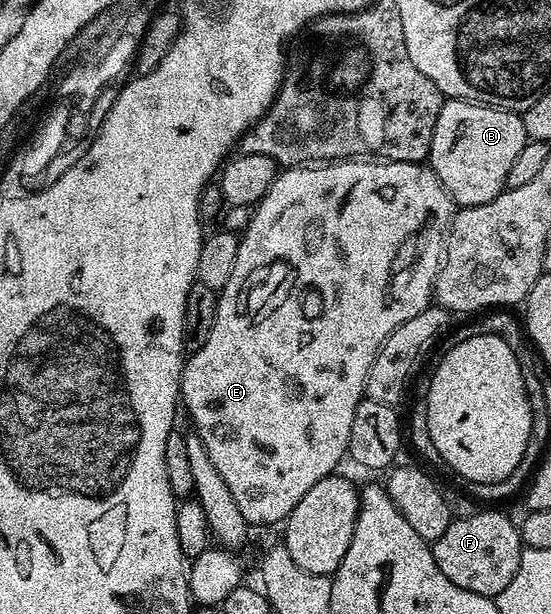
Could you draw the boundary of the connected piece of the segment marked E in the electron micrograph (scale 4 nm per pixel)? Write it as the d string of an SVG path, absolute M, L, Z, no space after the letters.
M347 159L329 163L311 163L301 167L286 167L277 174L269 191L253 206L253 213L245 232L241 234L236 263L228 283L218 293L216 319L212 323L212 335L200 351L190 353L182 371L181 404L194 416L193 432L197 433L208 451L216 471L220 471L228 491L236 498L244 519L251 526L274 525L285 522L290 512L320 483L331 476L334 469L347 456L352 435L352 419L356 419L356 407L364 399L366 376L382 349L382 343L408 319L416 319L431 308L434 281L444 261L444 238L448 233L451 217L456 206L448 191L440 183L429 164L416 161L388 161L385 159Z

